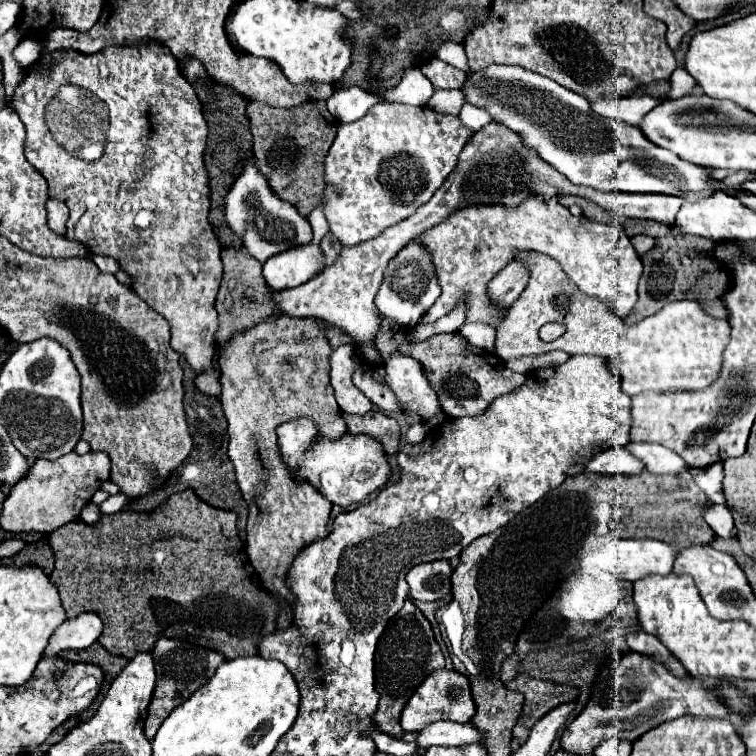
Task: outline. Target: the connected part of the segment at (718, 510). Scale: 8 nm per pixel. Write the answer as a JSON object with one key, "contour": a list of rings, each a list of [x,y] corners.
{"contour":[[[705,502],[703,504],[703,518],[705,522],[715,530],[717,536],[721,538],[731,538],[731,530],[733,530],[733,516],[731,510],[725,504],[711,504]]]}

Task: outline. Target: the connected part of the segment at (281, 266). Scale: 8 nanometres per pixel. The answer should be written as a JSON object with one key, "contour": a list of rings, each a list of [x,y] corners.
{"contour":[[[323,202],[313,210],[313,240],[305,246],[289,248],[275,254],[263,264],[263,278],[271,290],[295,288],[309,278],[315,278],[325,268],[325,254],[321,252],[321,240],[329,232],[323,216]]]}

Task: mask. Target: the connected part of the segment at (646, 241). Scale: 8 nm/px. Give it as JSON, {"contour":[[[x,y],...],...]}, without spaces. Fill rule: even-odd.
{"contour":[[[633,236],[631,238],[631,242],[633,242],[633,248],[637,250],[637,254],[639,256],[643,256],[643,254],[647,254],[651,248],[655,248],[655,240],[651,238],[651,236]]]}

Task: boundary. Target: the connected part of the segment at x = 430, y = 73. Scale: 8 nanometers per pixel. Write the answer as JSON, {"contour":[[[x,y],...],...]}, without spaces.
{"contour":[[[431,58],[429,62],[425,62],[421,66],[423,74],[431,80],[431,84],[439,90],[439,88],[461,88],[461,84],[465,82],[465,72],[439,60],[439,58]]]}

